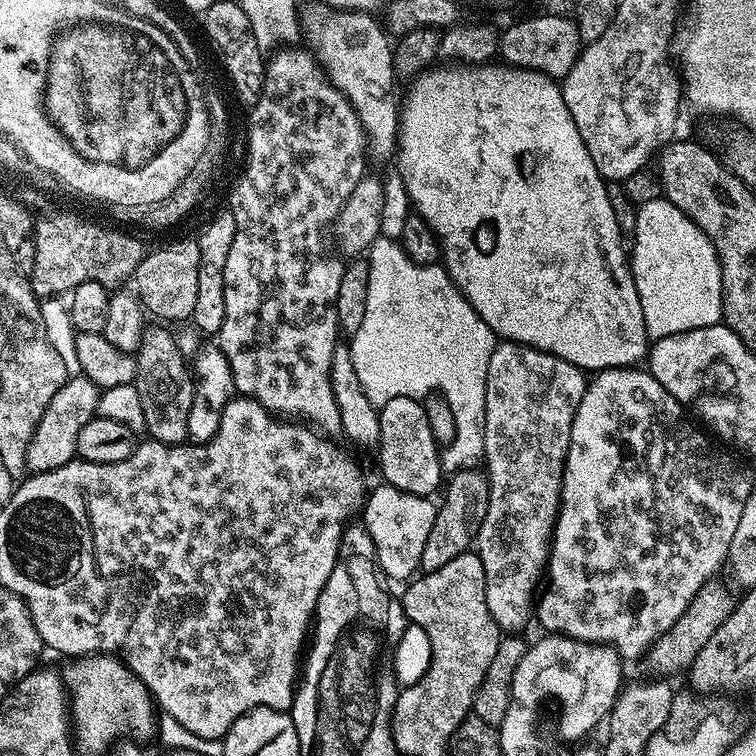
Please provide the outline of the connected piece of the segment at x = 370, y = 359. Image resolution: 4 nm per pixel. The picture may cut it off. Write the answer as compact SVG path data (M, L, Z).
M384 236L378 237L371 248L366 253L366 259L369 264L369 289L366 295L366 316L362 321L362 326L358 332L350 338L350 347L352 350L352 361L354 362L354 370L358 370L358 382L362 382L362 390L366 390L366 398L370 398L370 402L377 406L390 402L390 398L398 398L405 396L406 398L414 398L420 400L428 396L431 392L441 392L444 400L448 403L448 412L452 415L452 441L448 445L443 445L440 452L440 467L445 473L461 474L469 470L476 470L481 467L484 459L484 407L486 406L486 374L490 370L490 354L494 354L498 343L496 333L490 330L490 326L486 326L486 322L482 322L482 318L474 310L474 306L470 306L468 298L460 292L457 286L450 278L447 268L439 263L434 264L416 264L404 252L403 244L387 240Z

